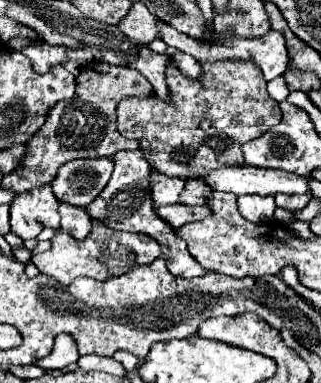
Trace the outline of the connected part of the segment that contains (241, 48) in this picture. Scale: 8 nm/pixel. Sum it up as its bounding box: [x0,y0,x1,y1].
[160,27,288,79]

